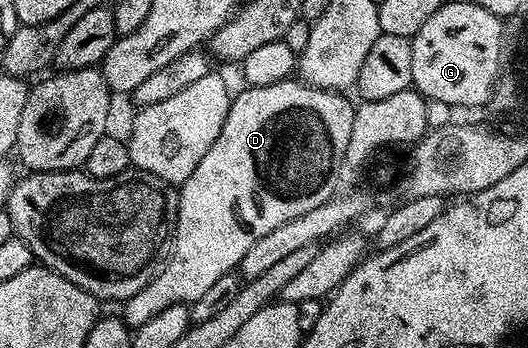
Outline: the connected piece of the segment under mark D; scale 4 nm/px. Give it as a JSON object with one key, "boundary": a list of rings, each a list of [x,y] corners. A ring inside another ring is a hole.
{"boundary":[[[301,80],[268,84],[268,88],[246,86],[239,94],[237,91],[233,95],[228,108],[228,116],[224,120],[224,128],[220,128],[220,136],[216,136],[216,144],[212,144],[212,148],[208,148],[204,160],[200,160],[200,164],[196,164],[196,172],[192,172],[192,176],[188,176],[188,180],[182,183],[177,191],[178,218],[174,224],[172,249],[169,251],[164,265],[142,290],[136,292],[131,298],[127,298],[121,307],[123,310],[120,311],[120,314],[127,326],[131,328],[143,326],[148,320],[152,320],[152,316],[156,316],[156,312],[164,312],[164,308],[192,304],[196,300],[200,300],[200,296],[204,296],[204,292],[208,292],[208,288],[212,288],[212,284],[216,284],[216,280],[220,280],[220,276],[237,271],[241,267],[248,248],[252,248],[252,244],[256,244],[256,240],[260,240],[260,236],[268,236],[268,232],[272,232],[272,228],[280,228],[280,224],[288,224],[288,220],[292,220],[296,216],[304,216],[308,212],[312,212],[312,208],[320,208],[320,204],[324,204],[339,193],[338,181],[342,178],[342,166],[344,167],[346,162],[348,140],[352,140],[352,120],[356,109],[355,103],[350,103],[346,97],[345,93],[336,90],[318,90]]]}

